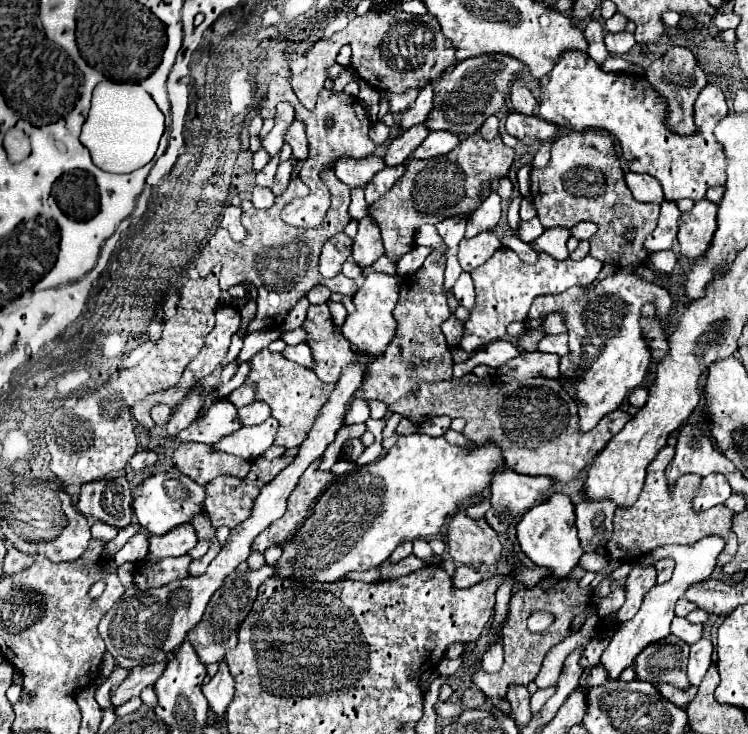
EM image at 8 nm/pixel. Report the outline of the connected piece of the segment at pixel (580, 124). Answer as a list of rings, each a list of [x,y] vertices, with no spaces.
[[[567,52],[547,78],[541,78],[541,104],[537,116],[575,132],[585,132],[589,128],[607,130],[619,140],[627,168],[631,172],[655,176],[663,186],[665,200],[705,198],[707,188],[723,186],[725,180],[727,156],[713,136],[713,128],[729,114],[725,92],[715,84],[707,84],[695,102],[697,134],[679,136],[667,128],[667,100],[659,96],[653,86],[645,86],[643,82],[647,82],[647,78],[641,74],[605,72],[589,56]]]

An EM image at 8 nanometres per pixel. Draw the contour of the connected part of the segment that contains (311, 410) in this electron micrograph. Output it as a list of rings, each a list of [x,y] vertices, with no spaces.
[[[261,350],[251,360],[251,372],[247,384],[257,384],[257,400],[265,400],[271,406],[271,416],[279,422],[279,432],[275,444],[293,448],[299,446],[301,440],[309,434],[319,410],[329,400],[335,384],[321,382],[313,370],[307,370],[291,360],[287,360],[281,352]]]

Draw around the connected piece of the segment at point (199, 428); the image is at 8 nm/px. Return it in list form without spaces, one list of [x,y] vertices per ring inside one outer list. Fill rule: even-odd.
[[[223,400],[219,404],[213,404],[207,414],[199,420],[195,420],[191,424],[191,428],[187,428],[187,432],[179,432],[179,436],[175,436],[181,442],[205,442],[205,444],[215,444],[221,438],[233,434],[235,430],[239,430],[241,422],[237,418],[237,408]]]

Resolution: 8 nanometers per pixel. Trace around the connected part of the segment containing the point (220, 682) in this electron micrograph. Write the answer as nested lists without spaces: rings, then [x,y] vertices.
[[[221,662],[219,672],[211,678],[209,684],[203,686],[203,694],[209,702],[209,708],[217,718],[225,716],[227,704],[231,704],[231,700],[233,700],[233,688],[235,688],[235,680],[229,674],[227,664]]]

